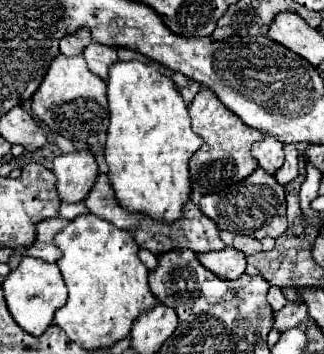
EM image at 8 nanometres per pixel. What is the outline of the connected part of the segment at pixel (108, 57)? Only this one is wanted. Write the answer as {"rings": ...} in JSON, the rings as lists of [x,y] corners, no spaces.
{"rings":[[[93,42],[83,50],[83,56],[85,62],[89,64],[89,70],[95,72],[97,76],[103,76],[103,80],[107,80],[107,68],[117,60],[117,48]]]}

